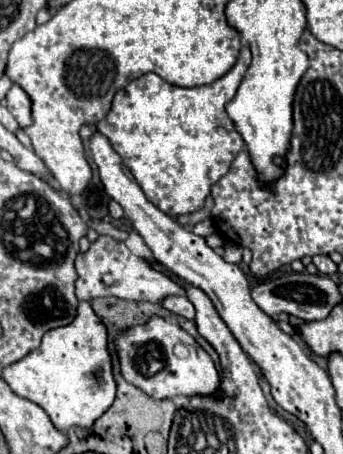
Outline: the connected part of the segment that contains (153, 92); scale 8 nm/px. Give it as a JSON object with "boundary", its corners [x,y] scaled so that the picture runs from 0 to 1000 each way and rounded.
{"boundary":[[[706,104],[688,143],[653,170],[560,196],[496,187],[455,161],[426,161],[350,196],[321,249],[286,267],[286,289],[321,306],[426,438],[484,474],[583,465],[612,412],[665,381],[671,359],[706,333],[711,311],[653,236],[688,209],[729,134],[729,108]]]}

